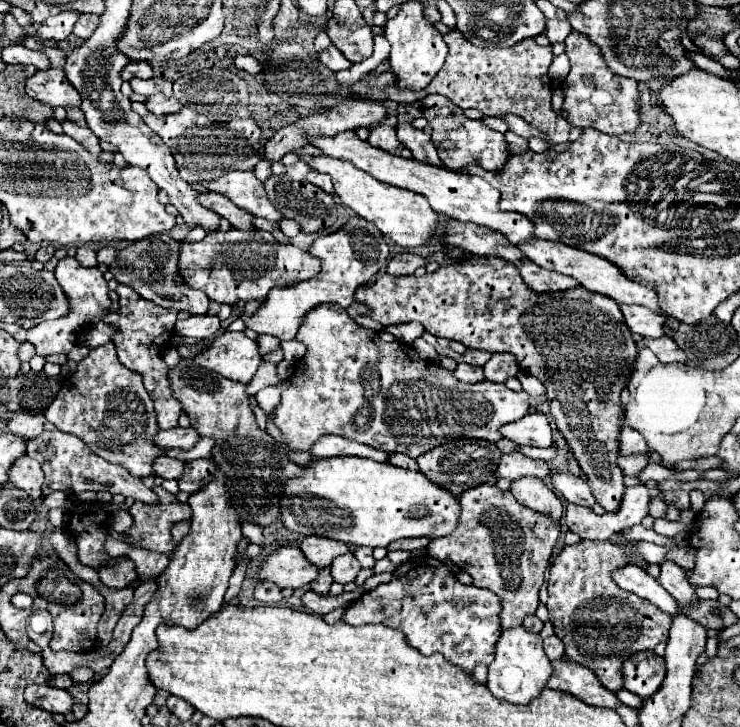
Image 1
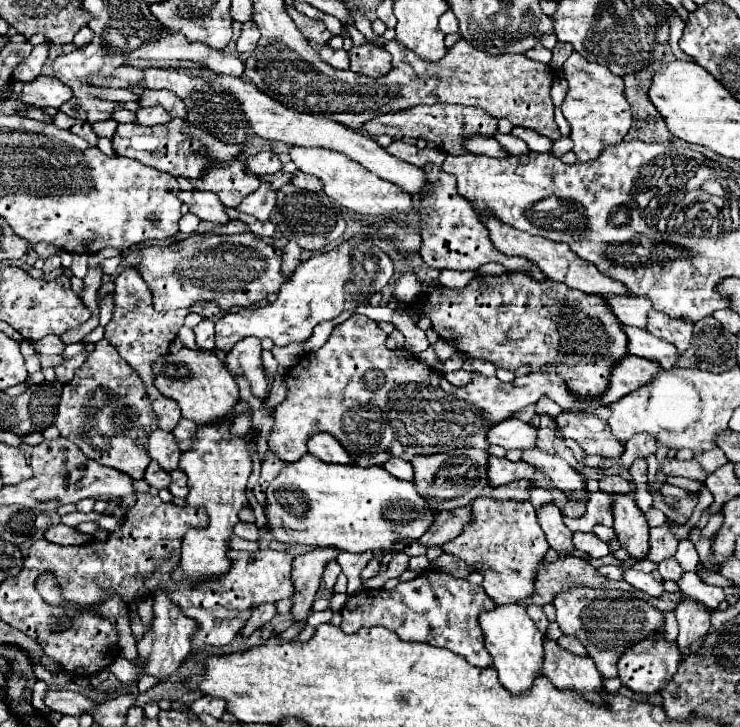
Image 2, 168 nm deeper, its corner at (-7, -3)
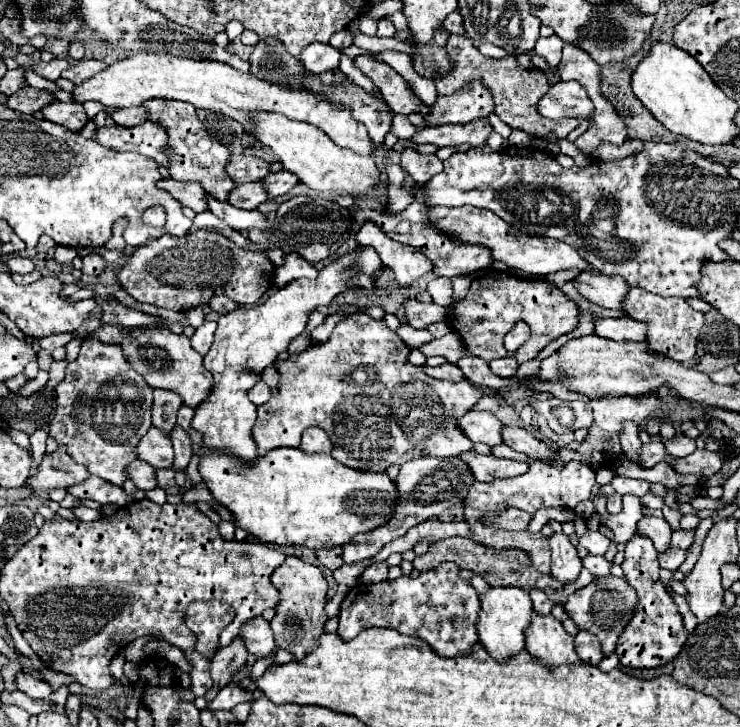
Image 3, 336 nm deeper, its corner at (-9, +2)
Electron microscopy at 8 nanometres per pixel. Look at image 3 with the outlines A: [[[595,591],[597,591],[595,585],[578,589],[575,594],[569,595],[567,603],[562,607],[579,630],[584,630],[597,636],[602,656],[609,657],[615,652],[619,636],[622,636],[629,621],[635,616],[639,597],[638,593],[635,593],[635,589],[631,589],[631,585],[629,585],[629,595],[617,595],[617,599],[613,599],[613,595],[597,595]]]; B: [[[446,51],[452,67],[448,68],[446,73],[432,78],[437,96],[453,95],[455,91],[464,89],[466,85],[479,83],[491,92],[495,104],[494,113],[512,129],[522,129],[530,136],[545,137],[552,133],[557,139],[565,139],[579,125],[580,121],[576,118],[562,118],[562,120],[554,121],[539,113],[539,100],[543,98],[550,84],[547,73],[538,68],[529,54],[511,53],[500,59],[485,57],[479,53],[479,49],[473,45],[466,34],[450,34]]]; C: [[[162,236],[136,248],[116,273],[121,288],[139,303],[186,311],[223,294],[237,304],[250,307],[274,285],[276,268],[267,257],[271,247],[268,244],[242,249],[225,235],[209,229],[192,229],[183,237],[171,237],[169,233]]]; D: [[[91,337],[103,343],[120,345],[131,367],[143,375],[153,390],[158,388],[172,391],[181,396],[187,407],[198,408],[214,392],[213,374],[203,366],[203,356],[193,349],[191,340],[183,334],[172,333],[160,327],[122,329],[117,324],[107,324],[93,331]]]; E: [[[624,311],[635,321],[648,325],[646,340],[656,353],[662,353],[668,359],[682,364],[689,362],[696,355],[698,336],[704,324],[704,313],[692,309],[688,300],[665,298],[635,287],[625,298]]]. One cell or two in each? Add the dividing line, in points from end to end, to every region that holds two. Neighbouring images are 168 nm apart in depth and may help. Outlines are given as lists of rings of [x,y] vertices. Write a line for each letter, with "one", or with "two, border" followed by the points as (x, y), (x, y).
A: one
B: one
C: one
D: one
E: one

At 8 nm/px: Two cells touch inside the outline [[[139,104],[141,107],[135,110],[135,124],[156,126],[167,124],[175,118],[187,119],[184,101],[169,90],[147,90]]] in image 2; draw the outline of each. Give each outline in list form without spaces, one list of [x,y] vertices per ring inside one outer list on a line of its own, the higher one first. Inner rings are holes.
[[[147,90],[142,94],[139,104],[141,107],[161,106],[172,116],[172,119],[187,119],[187,109],[184,101],[169,90]]]
[[[161,106],[140,107],[135,110],[135,124],[145,126],[156,126],[157,124],[167,124],[172,120],[172,116]]]

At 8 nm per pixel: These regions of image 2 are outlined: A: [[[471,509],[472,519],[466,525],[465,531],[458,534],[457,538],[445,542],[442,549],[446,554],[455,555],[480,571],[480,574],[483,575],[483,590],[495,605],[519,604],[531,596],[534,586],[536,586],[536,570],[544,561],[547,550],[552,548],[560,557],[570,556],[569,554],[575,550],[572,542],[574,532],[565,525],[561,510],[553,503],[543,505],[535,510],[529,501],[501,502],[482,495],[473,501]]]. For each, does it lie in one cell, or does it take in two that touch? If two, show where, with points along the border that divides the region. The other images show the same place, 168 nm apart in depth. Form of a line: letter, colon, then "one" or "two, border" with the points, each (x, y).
A: two, border (536, 510), (536, 518), (549, 548)

